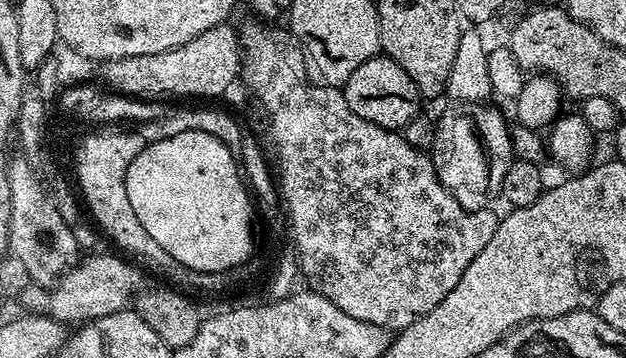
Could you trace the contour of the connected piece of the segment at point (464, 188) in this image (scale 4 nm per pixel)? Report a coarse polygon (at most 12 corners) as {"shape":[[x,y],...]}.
{"shape":[[486,103],[435,122],[430,158],[462,207],[485,209],[514,160],[510,125]]}

